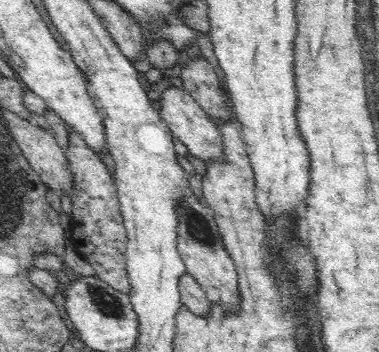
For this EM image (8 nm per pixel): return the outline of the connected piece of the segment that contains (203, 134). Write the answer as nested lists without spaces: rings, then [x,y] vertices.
[[[169,86],[160,96],[160,116],[171,130],[173,136],[178,137],[191,154],[203,161],[218,160],[222,156],[222,134],[219,132],[217,120],[195,101],[195,98],[183,87]]]

